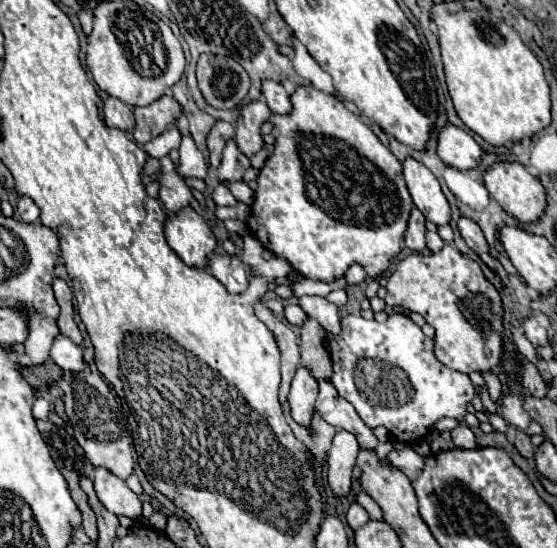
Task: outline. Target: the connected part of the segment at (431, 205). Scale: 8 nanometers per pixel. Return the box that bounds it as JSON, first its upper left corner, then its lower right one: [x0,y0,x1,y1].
[403,157,451,225]

